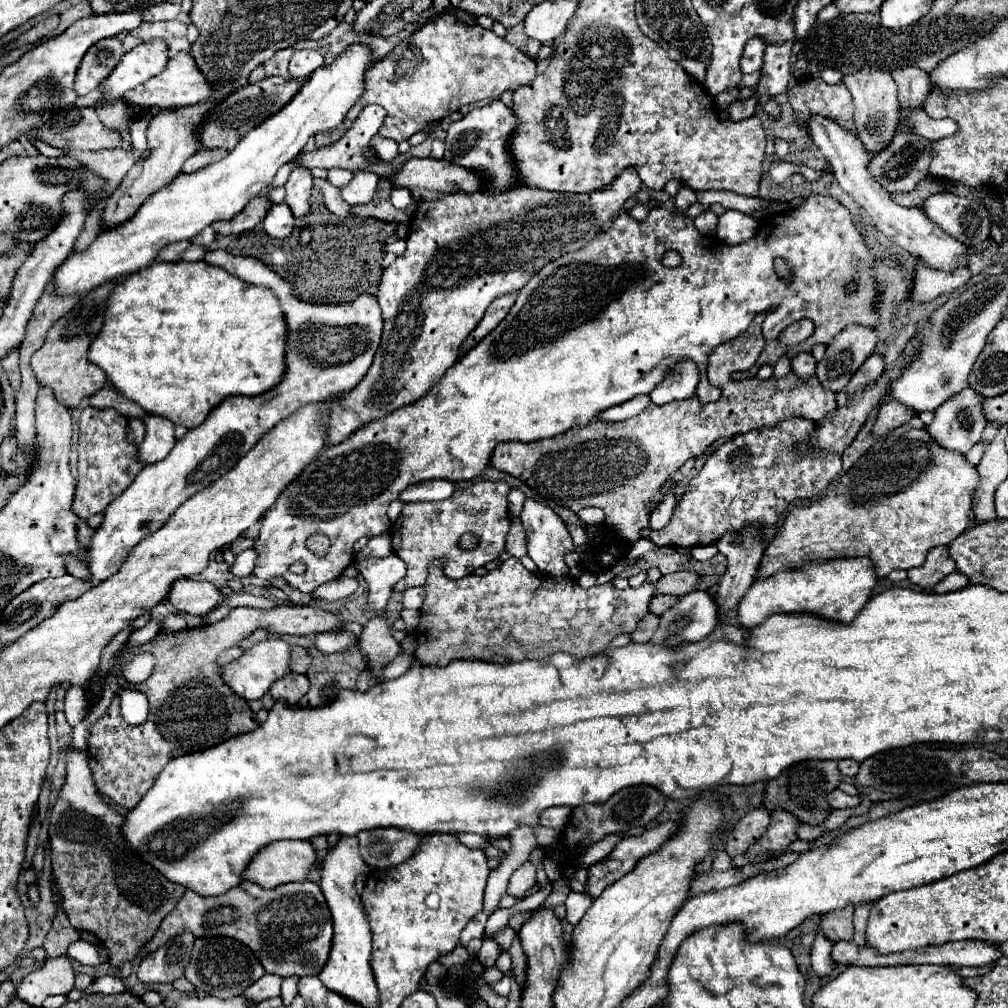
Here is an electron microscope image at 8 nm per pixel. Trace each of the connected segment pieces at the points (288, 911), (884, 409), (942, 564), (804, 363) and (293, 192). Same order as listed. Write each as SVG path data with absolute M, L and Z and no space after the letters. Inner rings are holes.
M308 880L282 884L274 890L264 890L256 886L254 882L240 882L238 886L230 888L226 894L214 896L214 898L204 898L192 890L186 890L176 910L172 910L164 918L164 922L160 924L160 930L140 950L140 956L136 956L132 962L118 968L120 974L130 976L132 964L138 964L142 956L154 952L166 940L182 932L192 932L194 936L200 936L200 938L202 936L232 936L240 942L246 942L246 946L252 948L256 958L260 958L266 972L270 972L270 974L264 974L260 982L254 982L246 990L246 994L258 1002L258 1000L278 996L282 978L310 976L312 970L308 970L308 958L312 958L312 954L322 954L320 956L320 970L322 970L328 958L328 946L332 940L334 928L332 928L332 916L320 886ZM230 908L234 908L236 916L230 916Z
M888 400L888 402L884 402L880 406L878 418L876 418L876 424L874 424L872 432L876 436L884 436L884 434L892 432L894 428L910 422L914 416L916 416L916 412L914 410L908 410L908 406L904 406L902 402Z
M942 544L942 546L932 548L932 552L928 552L926 562L924 562L920 568L908 570L908 578L910 578L914 584L930 590L930 588L934 588L944 576L948 576L948 574L954 572L954 570L956 570L956 564L954 564L954 560L950 558L948 546Z
M800 352L794 356L792 360L792 370L800 376L800 378L808 378L814 374L814 368L816 368L816 360L810 352Z
M294 168L286 182L286 204L290 206L296 218L304 218L310 214L310 190L312 190L312 174L308 168Z

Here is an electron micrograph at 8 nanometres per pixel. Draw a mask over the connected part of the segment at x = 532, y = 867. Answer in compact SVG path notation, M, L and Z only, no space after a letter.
M528 860L512 874L508 884L508 894L514 898L522 898L534 884L536 884L536 864Z

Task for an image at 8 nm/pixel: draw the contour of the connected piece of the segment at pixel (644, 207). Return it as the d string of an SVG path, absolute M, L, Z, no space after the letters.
M649 201L646 204L637 204L630 211L629 214L636 220L644 220L648 213L655 207L656 203L654 201Z

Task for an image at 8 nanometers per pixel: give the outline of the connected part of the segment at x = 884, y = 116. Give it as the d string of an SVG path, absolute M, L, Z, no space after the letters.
M862 68L858 72L850 72L842 80L852 98L854 98L854 122L858 126L858 138L868 150L882 148L884 144L890 142L894 136L896 128L896 114L898 114L898 92L896 92L896 82L892 80L890 72L884 70L872 70L872 68Z

